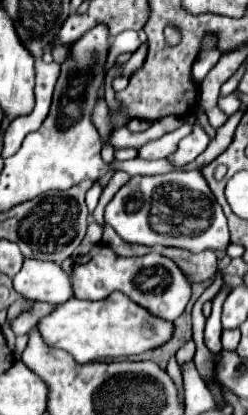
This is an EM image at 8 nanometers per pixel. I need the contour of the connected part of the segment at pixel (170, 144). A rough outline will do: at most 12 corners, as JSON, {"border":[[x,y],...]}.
{"border":[[193,123],[161,139],[147,141],[137,149],[141,159],[165,159],[175,151],[179,139],[189,135]]}

